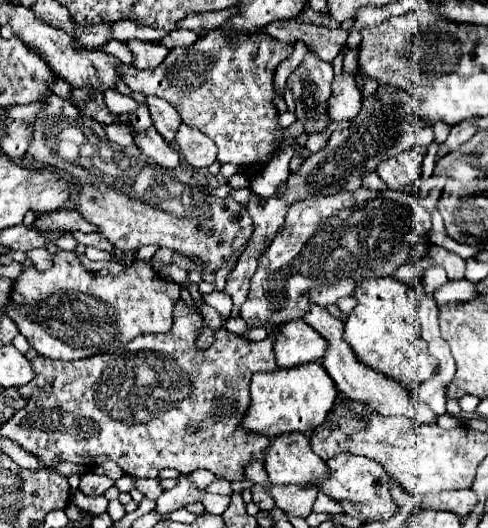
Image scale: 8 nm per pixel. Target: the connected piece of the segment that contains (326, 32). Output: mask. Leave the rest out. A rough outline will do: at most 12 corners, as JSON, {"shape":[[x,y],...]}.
{"shape":[[297,18],[269,24],[281,42],[303,40],[321,60],[333,62],[349,30]]}

